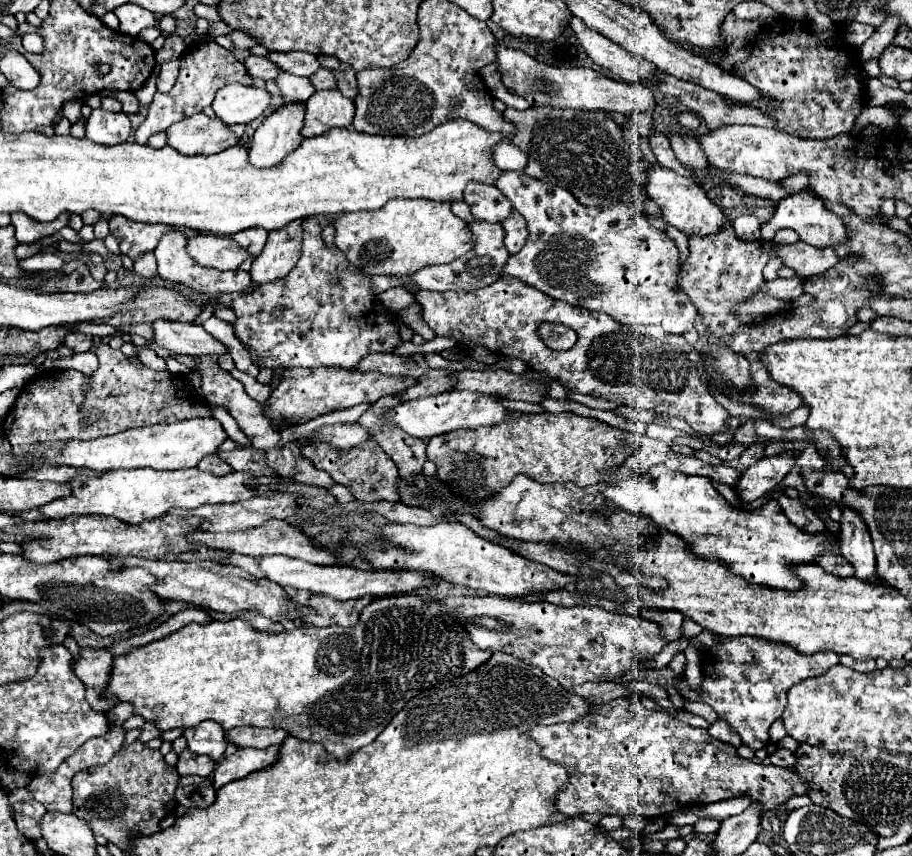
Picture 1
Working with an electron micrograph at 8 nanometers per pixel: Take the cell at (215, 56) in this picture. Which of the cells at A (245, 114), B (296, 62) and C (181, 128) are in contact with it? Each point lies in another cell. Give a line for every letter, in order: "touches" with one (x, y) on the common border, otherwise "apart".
A: touches (228, 84)
B: apart
C: touches (183, 119)

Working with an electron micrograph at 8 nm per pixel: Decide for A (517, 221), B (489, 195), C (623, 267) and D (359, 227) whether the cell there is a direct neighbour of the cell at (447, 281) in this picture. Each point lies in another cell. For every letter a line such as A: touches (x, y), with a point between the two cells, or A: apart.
A: touches (503, 239)
B: touches (487, 220)
C: touches (504, 265)
D: touches (454, 259)

